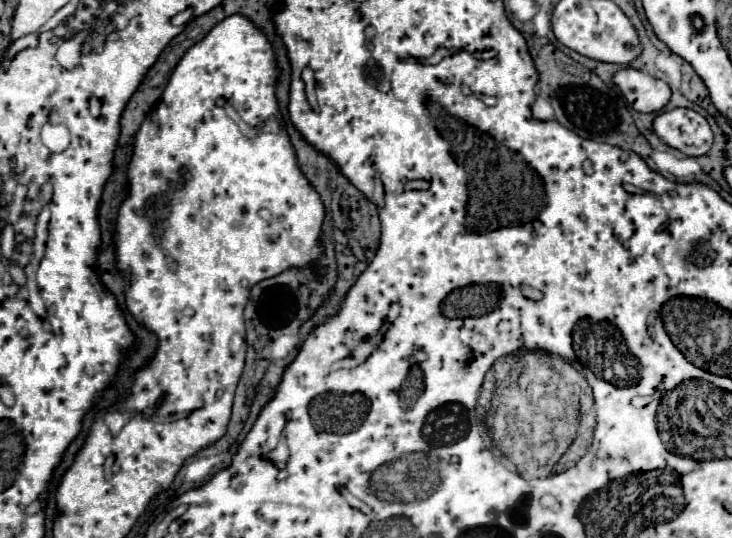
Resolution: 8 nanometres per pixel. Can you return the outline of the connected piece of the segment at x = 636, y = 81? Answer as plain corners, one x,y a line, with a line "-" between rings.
618,70
614,74
614,84
620,88
628,104
638,112
656,112
670,100
670,86
664,80
652,78
640,70

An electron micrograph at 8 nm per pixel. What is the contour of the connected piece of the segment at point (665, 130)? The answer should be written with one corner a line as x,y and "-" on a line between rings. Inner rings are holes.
688,108
662,112
652,122
658,138
686,156
704,156
712,146
712,130
704,116

